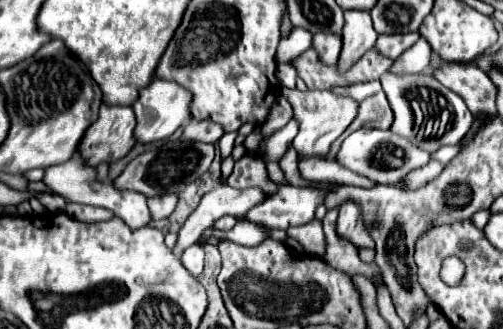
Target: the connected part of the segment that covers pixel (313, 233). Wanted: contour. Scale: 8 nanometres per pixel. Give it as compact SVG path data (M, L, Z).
M312 219L310 223L304 223L300 227L292 227L286 231L288 237L296 239L298 243L302 243L304 251L310 255L318 255L324 257L326 251L326 237L322 231L322 221L320 219Z

